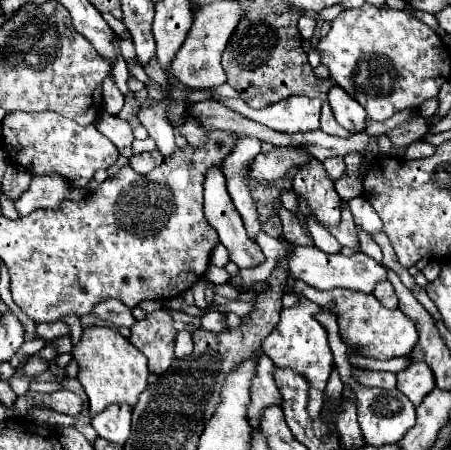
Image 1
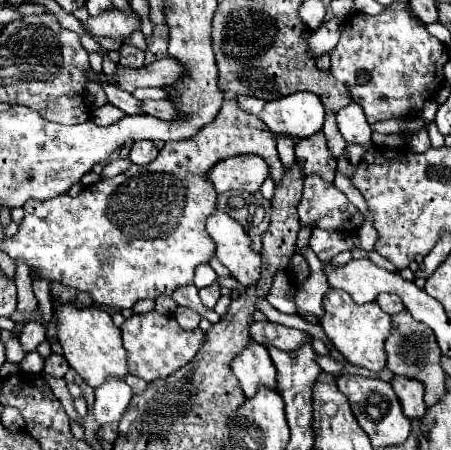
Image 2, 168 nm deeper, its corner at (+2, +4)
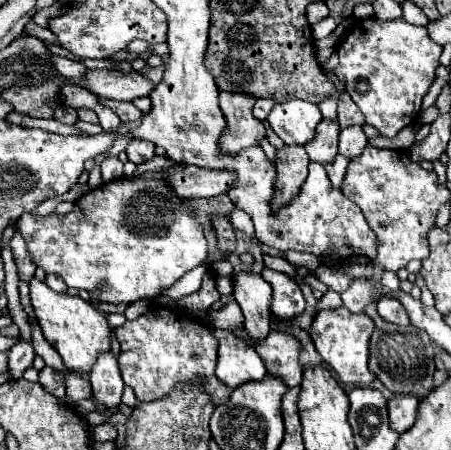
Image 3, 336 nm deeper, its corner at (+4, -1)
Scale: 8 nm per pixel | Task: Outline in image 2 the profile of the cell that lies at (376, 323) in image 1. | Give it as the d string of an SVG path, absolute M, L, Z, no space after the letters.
M330 288L324 296L324 318L320 318L320 326L332 346L346 358L346 362L360 368L368 368L372 372L380 372L386 366L384 340L390 334L392 322L390 316L382 312L376 302L356 304L344 290Z

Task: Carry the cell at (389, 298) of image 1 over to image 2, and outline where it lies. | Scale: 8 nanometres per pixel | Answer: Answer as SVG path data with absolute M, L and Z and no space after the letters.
M380 294L380 296L376 298L376 302L378 302L378 306L380 306L386 314L390 314L390 316L394 316L394 314L398 314L398 312L404 310L404 304L400 302L400 298L398 298L396 294Z

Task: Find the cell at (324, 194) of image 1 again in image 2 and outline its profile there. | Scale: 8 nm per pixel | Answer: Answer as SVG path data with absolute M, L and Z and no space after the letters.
M316 132L296 142L296 158L306 174L320 174L326 182L334 180L338 160L332 156L324 132Z

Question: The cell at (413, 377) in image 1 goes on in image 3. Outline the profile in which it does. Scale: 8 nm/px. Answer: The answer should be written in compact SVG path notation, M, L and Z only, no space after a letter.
M396 395L388 401L388 413L390 413L390 425L394 431L404 433L410 427L414 427L418 417L418 399L414 395Z

